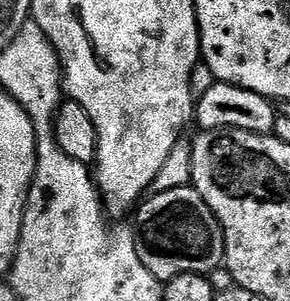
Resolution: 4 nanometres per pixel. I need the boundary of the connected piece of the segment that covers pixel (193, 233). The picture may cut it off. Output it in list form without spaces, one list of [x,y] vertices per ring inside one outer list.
[[[189,184],[155,192],[139,203],[135,214],[138,260],[162,284],[174,280],[174,276],[207,276],[224,265],[224,230],[195,186]]]

